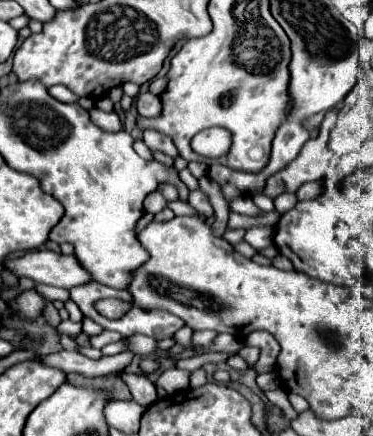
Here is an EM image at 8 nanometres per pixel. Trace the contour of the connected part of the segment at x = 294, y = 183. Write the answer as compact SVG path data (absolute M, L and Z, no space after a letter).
M331 109L325 113L325 119L319 127L319 135L309 139L299 155L279 173L271 175L265 183L263 195L275 199L281 193L295 193L303 183L307 181L319 181L325 177L325 171L331 161L331 151L327 149L327 139L329 131L335 125L337 119L337 109Z

